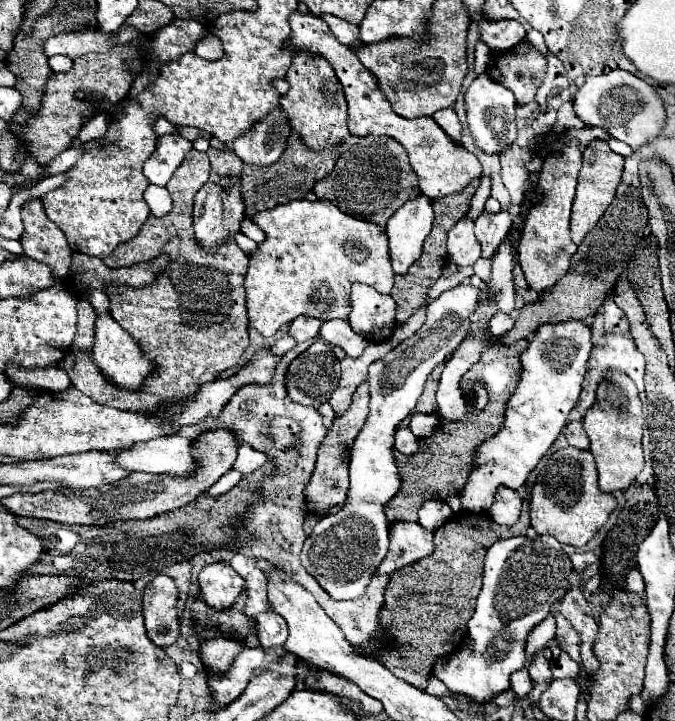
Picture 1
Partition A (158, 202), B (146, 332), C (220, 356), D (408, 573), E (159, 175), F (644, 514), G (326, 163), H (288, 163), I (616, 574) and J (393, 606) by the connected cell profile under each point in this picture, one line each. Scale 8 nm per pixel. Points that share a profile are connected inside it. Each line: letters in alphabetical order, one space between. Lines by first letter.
A
B C
D J
E
F I
G H

